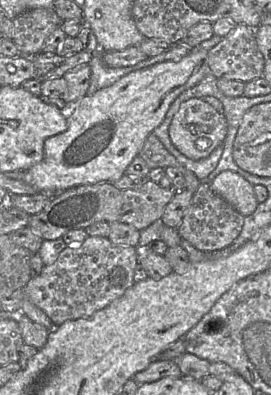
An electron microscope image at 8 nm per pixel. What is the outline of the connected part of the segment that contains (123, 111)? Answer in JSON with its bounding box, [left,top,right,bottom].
[25,47,210,194]

